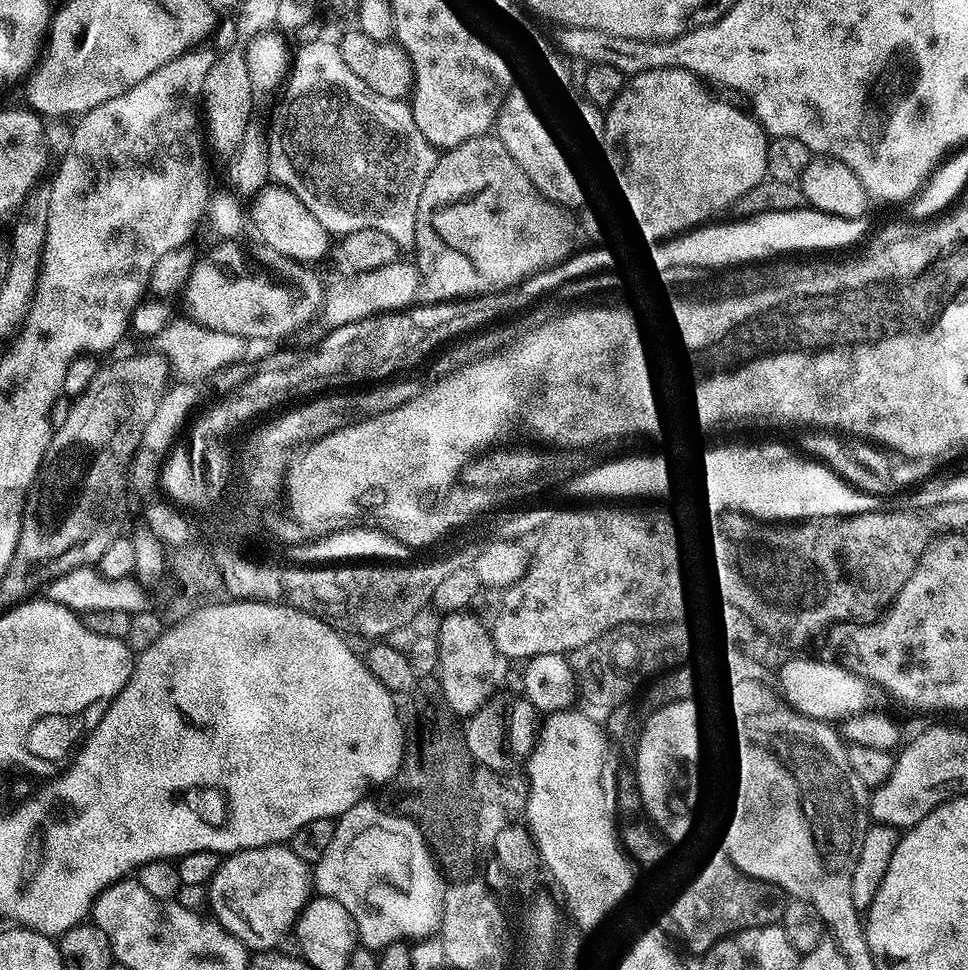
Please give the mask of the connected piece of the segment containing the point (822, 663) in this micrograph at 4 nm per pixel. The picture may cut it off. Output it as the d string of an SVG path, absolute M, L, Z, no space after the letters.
M804 656L786 661L780 668L780 676L778 672L778 684L784 699L804 716L825 722L843 722L849 717L867 713L869 681L840 664L831 664L828 660L807 660Z

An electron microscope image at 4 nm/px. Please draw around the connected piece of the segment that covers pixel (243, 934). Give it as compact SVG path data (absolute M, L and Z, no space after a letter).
M287 843L271 844L270 846L262 846L261 848L251 848L250 850L242 850L241 852L234 852L225 855L220 861L218 870L214 874L212 881L206 886L206 904L210 909L211 915L218 921L224 929L227 930L234 938L238 938L238 942L242 942L245 948L249 950L272 950L277 947L276 944L284 935L291 933L294 928L296 917L300 915L301 909L308 903L310 897L314 892L314 880L310 875L309 865L304 864L294 850Z

